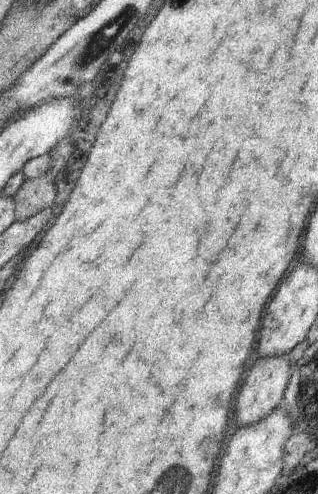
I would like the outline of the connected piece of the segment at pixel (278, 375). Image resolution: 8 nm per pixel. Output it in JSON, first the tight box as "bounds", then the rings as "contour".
{"bounds":[236,355,295,427],"contour":[[[291,355],[259,357],[247,373],[245,387],[237,397],[236,427],[259,422],[281,407],[286,399],[286,392],[294,371],[295,365],[291,363]]]}

